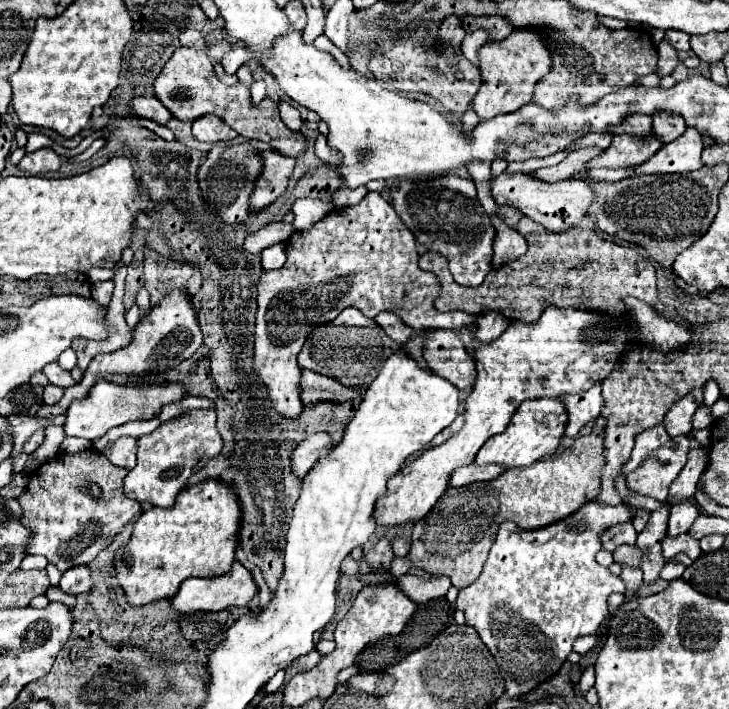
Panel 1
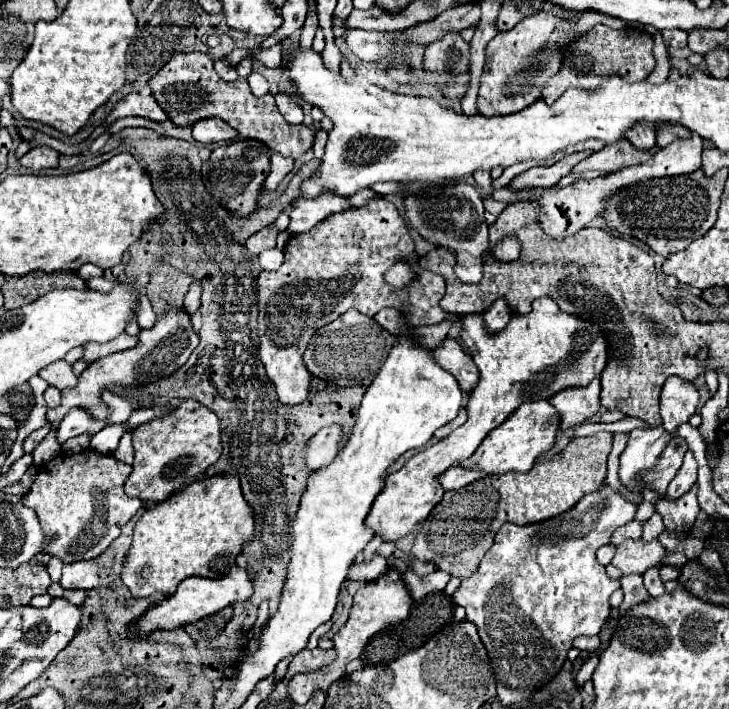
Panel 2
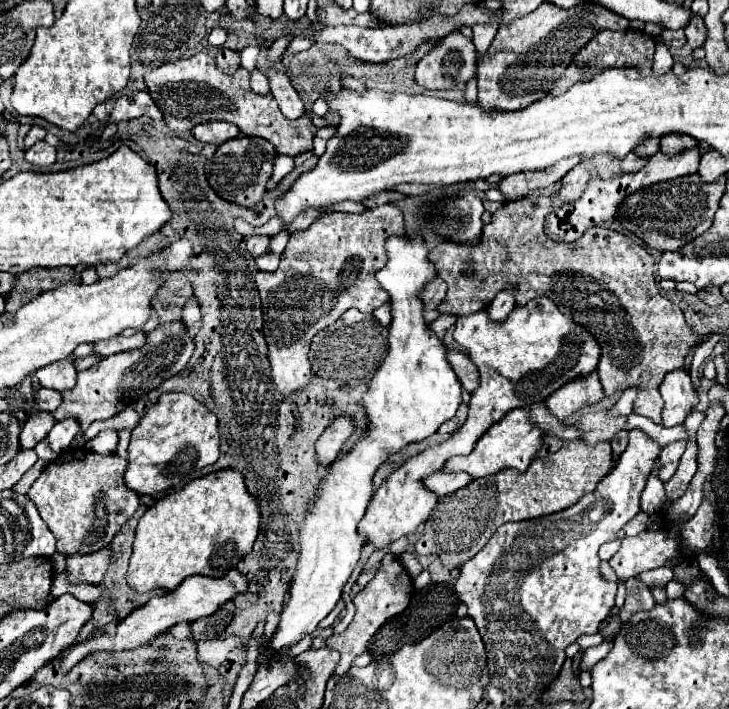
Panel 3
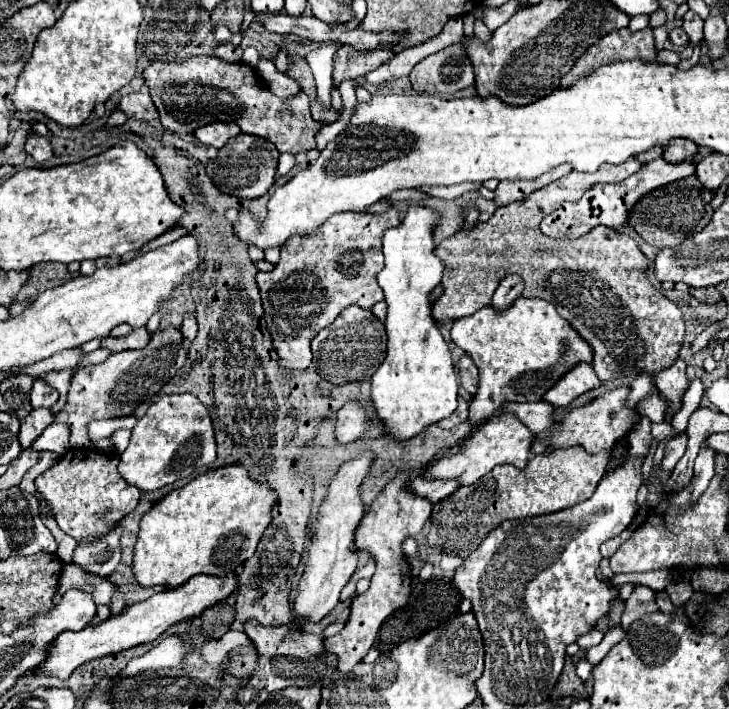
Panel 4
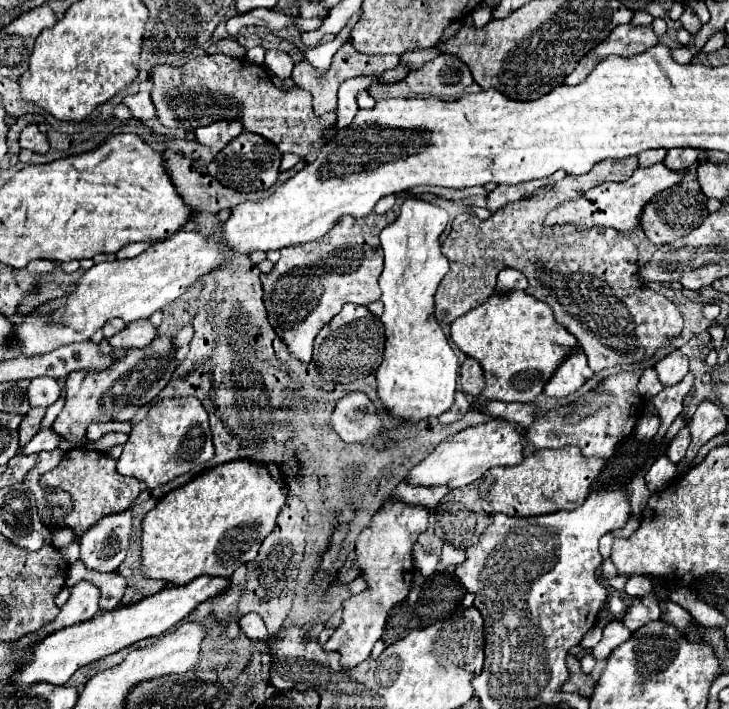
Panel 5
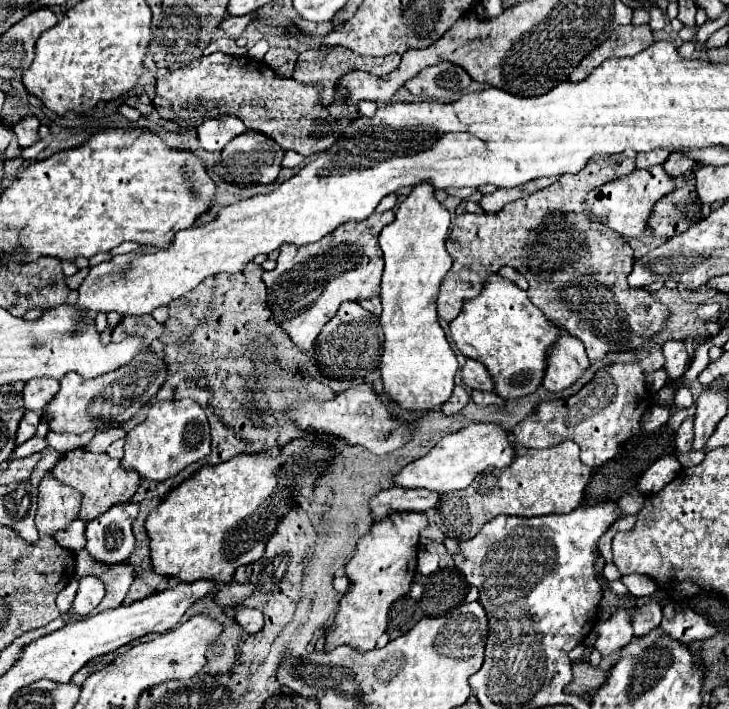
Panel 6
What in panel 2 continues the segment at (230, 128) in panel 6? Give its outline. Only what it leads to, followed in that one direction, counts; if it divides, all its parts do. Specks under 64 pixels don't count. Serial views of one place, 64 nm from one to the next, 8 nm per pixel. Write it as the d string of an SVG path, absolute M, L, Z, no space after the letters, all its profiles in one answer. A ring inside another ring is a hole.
M204 118L192 126L194 140L208 144L208 142L228 142L238 136L238 132L220 118Z

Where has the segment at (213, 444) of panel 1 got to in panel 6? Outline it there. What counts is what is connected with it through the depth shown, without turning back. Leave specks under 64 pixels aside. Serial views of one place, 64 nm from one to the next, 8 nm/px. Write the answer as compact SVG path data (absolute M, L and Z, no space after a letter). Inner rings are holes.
M190 398L156 400L146 420L126 434L122 466L136 470L148 480L166 480L206 454L210 454L210 426L198 402Z

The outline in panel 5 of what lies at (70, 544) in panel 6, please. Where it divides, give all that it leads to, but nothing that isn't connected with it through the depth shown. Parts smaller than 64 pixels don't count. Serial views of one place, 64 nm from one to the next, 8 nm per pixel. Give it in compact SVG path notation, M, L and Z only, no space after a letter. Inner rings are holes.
M58 528L56 532L52 532L52 544L56 548L66 548L66 546L70 546L74 542L78 542L78 536L70 534L68 528Z

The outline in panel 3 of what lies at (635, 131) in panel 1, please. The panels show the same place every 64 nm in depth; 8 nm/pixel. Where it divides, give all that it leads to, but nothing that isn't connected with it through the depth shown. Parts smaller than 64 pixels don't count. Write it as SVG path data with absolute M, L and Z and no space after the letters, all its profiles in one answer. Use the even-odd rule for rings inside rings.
M658 138L646 140L646 144L638 146L638 156L642 156L642 158L650 158L650 156L654 156L656 152L660 152L660 140L658 140Z

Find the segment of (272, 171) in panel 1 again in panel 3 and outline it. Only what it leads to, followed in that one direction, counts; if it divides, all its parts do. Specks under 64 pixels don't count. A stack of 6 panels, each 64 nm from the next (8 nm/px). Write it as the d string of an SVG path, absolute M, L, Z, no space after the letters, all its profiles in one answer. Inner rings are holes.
M278 154L274 160L274 172L272 172L272 182L280 182L290 170L294 168L294 158Z

